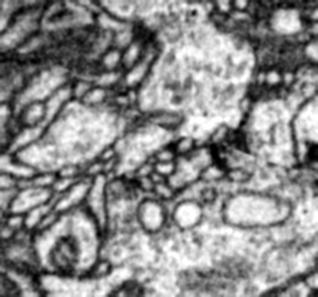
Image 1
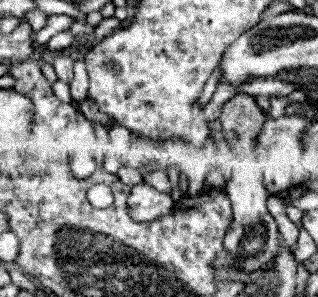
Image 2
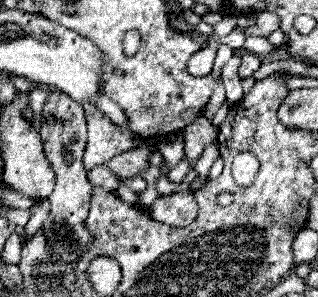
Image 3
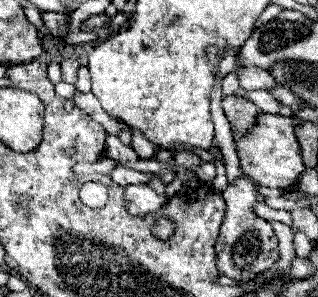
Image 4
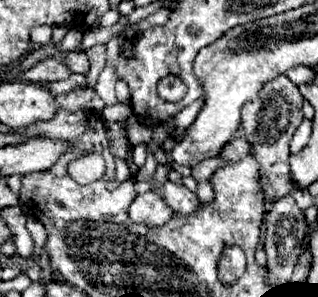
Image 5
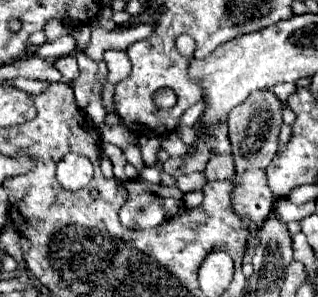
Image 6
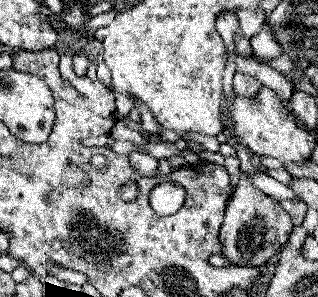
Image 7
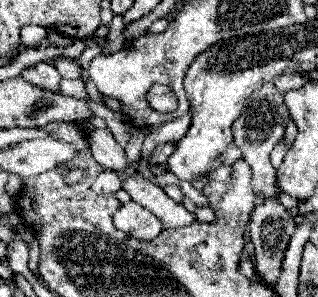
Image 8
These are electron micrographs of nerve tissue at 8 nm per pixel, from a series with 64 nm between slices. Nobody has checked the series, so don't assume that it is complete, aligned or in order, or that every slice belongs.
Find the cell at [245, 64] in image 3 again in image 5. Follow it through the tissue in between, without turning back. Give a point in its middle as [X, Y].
[77, 61]

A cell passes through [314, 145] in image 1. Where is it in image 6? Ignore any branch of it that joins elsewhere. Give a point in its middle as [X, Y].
[1, 107]

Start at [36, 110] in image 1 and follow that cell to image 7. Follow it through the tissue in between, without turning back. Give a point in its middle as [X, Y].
[303, 106]

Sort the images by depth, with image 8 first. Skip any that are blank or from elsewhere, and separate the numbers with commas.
8, 5, 6, 3, 2, 4, 7, 1

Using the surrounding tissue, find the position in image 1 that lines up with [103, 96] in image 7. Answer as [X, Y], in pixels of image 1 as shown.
[250, 129]

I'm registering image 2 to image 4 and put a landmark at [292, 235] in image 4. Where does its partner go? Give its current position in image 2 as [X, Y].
[297, 235]

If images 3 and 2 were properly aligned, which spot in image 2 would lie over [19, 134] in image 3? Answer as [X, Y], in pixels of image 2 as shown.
[293, 131]

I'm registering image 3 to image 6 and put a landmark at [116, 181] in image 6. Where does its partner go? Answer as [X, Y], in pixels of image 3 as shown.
[207, 186]

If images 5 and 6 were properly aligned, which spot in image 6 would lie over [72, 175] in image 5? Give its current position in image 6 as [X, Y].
[61, 180]

